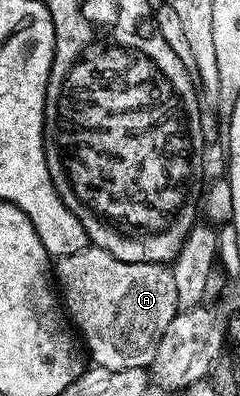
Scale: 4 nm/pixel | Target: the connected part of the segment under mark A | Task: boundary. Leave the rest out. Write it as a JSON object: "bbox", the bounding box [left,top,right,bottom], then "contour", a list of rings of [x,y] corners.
{"bbox":[53,245,181,370],"contour":[[[88,245],[86,250],[58,259],[53,266],[53,278],[90,361],[92,358],[95,366],[106,370],[150,367],[157,356],[157,348],[161,348],[165,328],[173,324],[181,310],[170,265],[117,260],[117,256],[105,252],[100,246]]]}

